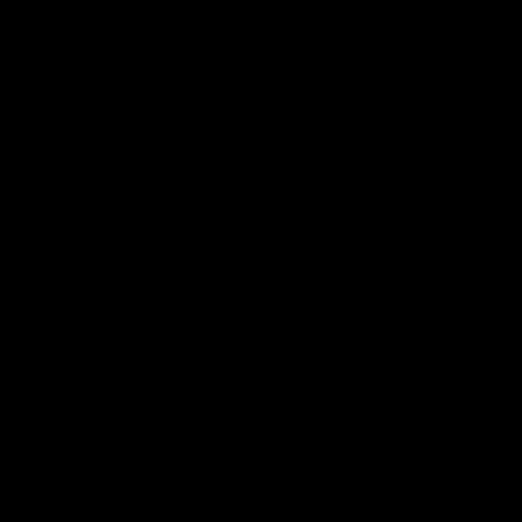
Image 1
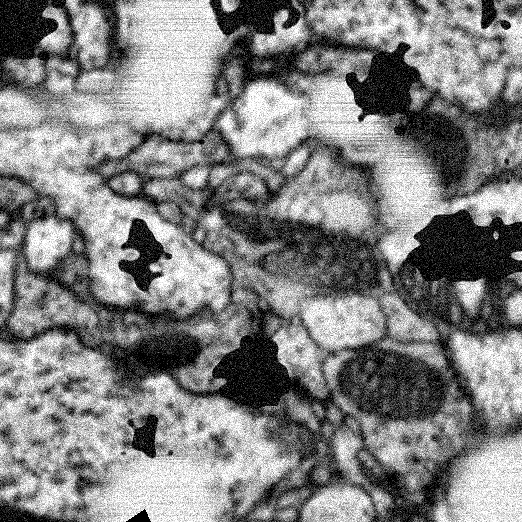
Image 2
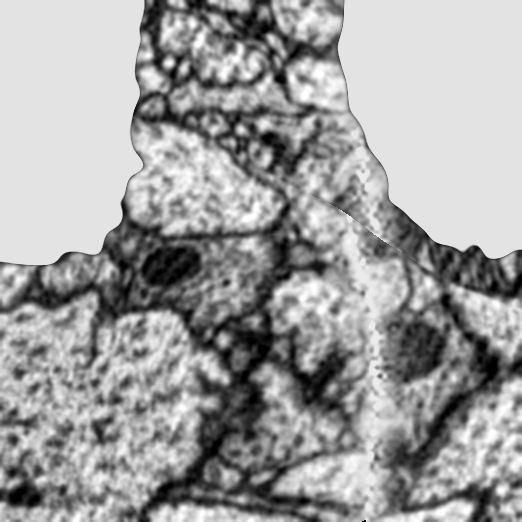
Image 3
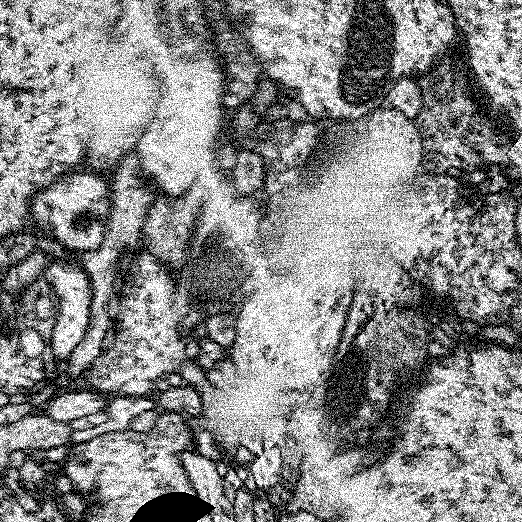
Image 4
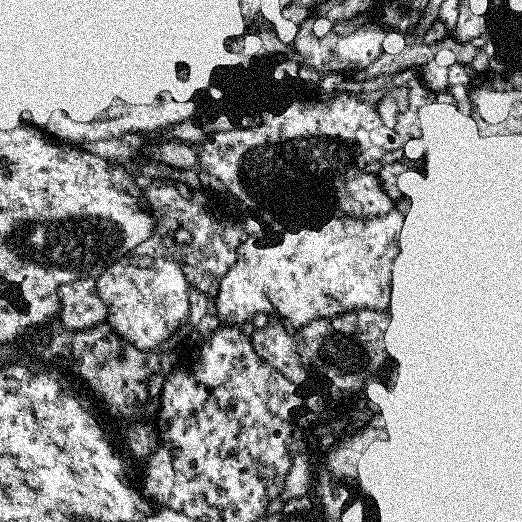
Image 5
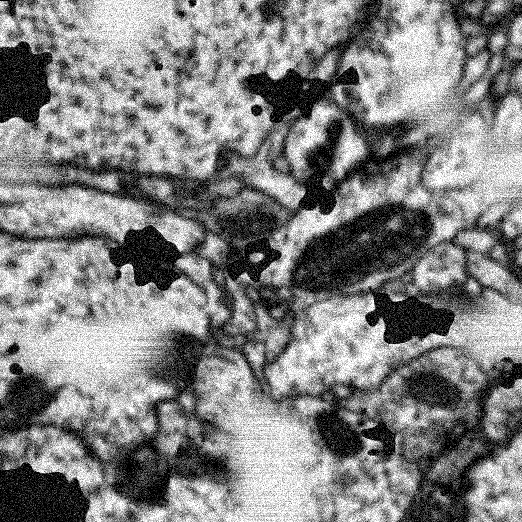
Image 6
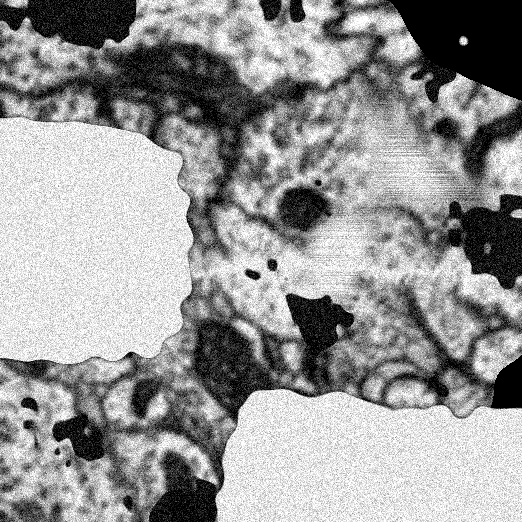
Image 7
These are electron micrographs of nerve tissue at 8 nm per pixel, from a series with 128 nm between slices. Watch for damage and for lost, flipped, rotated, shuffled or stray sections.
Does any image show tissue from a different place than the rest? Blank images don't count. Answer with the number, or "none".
none

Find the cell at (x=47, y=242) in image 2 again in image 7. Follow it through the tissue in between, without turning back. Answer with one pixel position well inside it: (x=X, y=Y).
(x=412, y=399)

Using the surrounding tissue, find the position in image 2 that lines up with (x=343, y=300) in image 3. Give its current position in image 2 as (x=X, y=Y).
(x=312, y=358)

